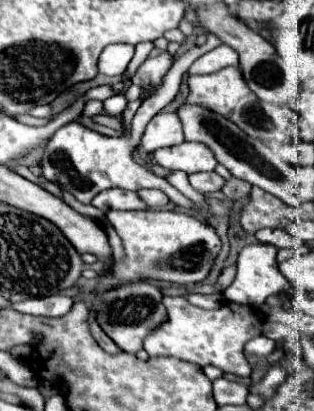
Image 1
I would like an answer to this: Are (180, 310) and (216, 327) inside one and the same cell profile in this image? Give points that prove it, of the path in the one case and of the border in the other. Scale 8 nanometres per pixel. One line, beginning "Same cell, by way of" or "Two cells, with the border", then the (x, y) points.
Same cell, by way of (194, 331)

